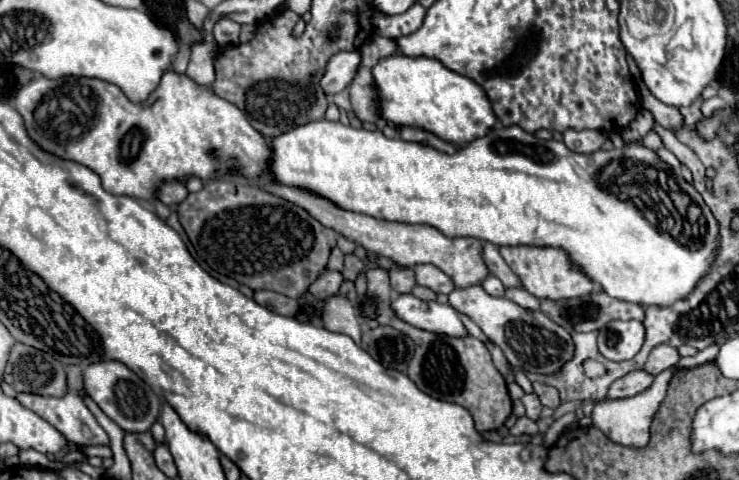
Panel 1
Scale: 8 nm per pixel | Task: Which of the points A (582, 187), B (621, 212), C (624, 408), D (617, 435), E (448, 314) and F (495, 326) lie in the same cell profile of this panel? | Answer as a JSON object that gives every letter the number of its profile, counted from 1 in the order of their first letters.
{"A":1,"B":1,"C":2,"D":2,"E":3,"F":4}

